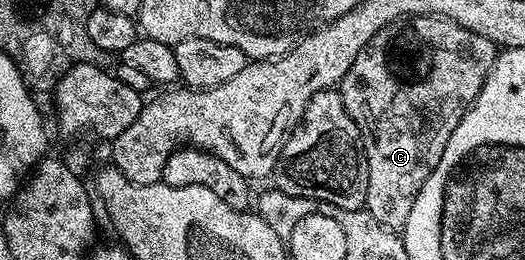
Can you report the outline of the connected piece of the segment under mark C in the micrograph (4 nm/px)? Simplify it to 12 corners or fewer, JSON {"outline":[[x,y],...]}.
{"outline":[[458,23],[371,37],[339,84],[369,176],[364,210],[404,228],[499,54]]}

